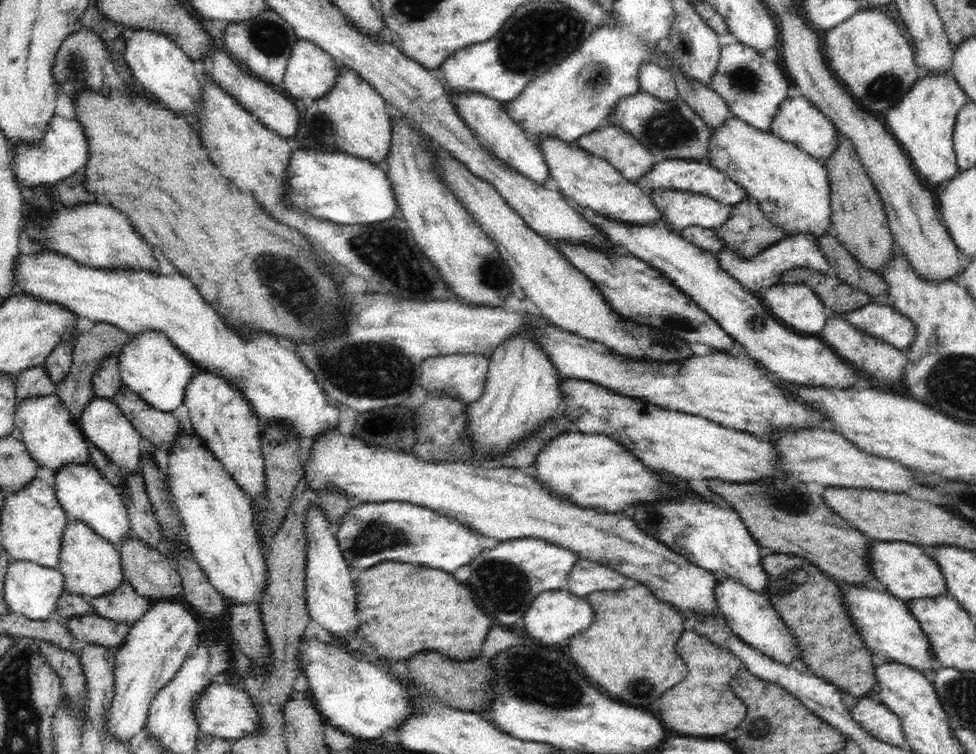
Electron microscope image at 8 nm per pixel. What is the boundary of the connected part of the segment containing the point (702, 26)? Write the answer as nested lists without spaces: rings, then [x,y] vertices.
[[[690,4],[680,16],[675,16],[668,36],[664,39],[663,48],[670,59],[688,78],[695,78],[698,83],[711,87],[712,74],[716,72],[721,46],[718,44],[718,34],[699,15],[699,11]]]

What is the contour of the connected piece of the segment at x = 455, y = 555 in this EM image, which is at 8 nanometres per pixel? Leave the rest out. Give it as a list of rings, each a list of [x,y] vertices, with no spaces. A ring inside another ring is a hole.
[[[409,502],[360,503],[354,506],[348,514],[344,514],[344,518],[335,527],[335,531],[344,558],[350,562],[352,568],[360,568],[360,570],[367,570],[384,562],[404,562],[438,568],[438,570],[446,570],[454,574],[460,566],[466,566],[472,562],[472,558],[476,558],[476,555],[483,551],[482,544],[478,541],[480,534],[460,525],[460,521],[441,516],[432,509]]]

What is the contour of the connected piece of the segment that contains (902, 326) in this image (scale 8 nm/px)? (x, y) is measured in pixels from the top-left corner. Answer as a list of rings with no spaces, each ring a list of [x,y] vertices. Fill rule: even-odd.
[[[872,302],[860,308],[843,313],[856,330],[862,330],[887,342],[898,350],[907,349],[915,339],[916,329],[911,318],[900,314],[894,306]]]

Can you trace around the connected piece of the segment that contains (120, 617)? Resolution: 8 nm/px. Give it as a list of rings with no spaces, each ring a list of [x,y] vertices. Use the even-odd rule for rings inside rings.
[[[124,580],[111,594],[101,595],[91,601],[94,613],[114,622],[136,622],[149,610],[152,602],[136,594],[128,580]]]

